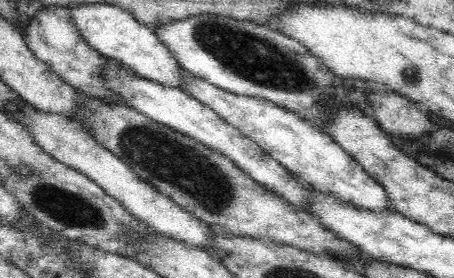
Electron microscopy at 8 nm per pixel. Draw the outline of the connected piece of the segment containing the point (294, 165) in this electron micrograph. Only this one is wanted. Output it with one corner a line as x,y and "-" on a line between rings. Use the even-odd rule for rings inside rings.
183,70
183,74
186,76
183,77
180,89
215,111
228,125
236,127
244,136
251,138
260,149
276,159
304,184
313,187
314,191
332,194
345,204
370,213
387,213
393,209
384,187
375,182
363,166
360,166
343,147
338,146
320,125
306,122
299,114
274,105
264,98
238,97
236,94
217,89
208,81
186,70

